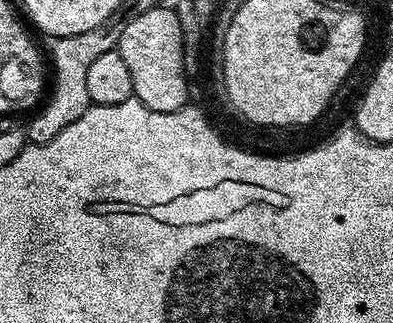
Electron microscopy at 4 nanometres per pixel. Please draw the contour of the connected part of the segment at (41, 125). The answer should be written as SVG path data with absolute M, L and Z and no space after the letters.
M104 24L77 36L61 36L50 43L52 46L51 58L49 54L49 66L50 69L51 66L55 69L55 83L52 86L50 83L49 97L42 103L41 109L38 111L40 114L31 123L26 123L28 143L40 146L53 140L61 131L69 128L69 124L76 122L88 106L92 105L89 92L85 88L85 76L89 72L89 64L93 64L93 60L97 60L97 56L101 56L101 52L109 52L118 47L123 26L111 25Z

